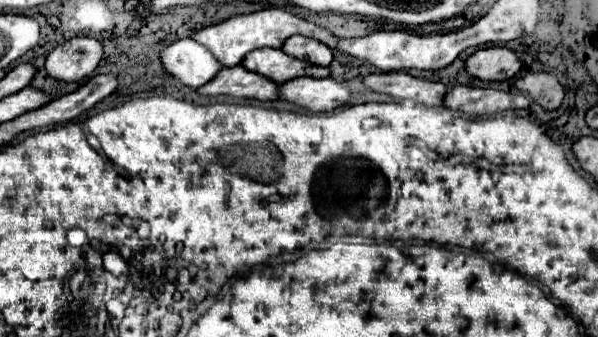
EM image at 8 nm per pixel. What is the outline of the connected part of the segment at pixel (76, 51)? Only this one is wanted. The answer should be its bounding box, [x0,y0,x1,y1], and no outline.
[45,37,103,81]

